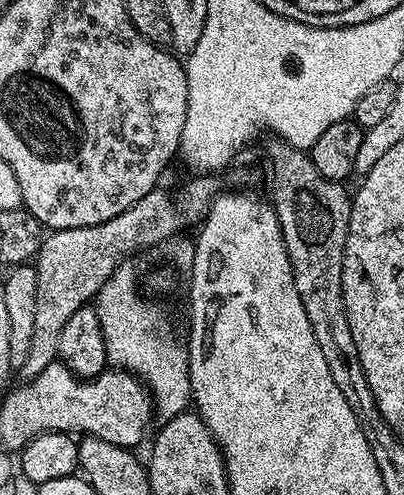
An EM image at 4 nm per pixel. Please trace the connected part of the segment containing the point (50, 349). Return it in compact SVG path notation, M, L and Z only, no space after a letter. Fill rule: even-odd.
M211 175L192 176L195 178L184 187L183 194L179 197L179 205L175 205L174 199L163 190L163 187L156 187L149 191L149 195L145 195L145 199L137 199L137 203L132 207L106 220L105 223L95 224L93 227L56 229L44 236L33 263L37 271L36 314L33 315L33 334L32 342L29 343L29 352L25 363L17 369L18 376L19 373L21 375L20 378L36 377L49 363L58 358L61 333L66 323L72 318L73 312L88 304L99 293L104 283L112 277L126 259L129 259L127 257L141 249L149 248L150 245L159 245L162 241L168 242L178 234L175 232L182 225L198 226L207 218L211 205L220 192L218 183L207 176Z

